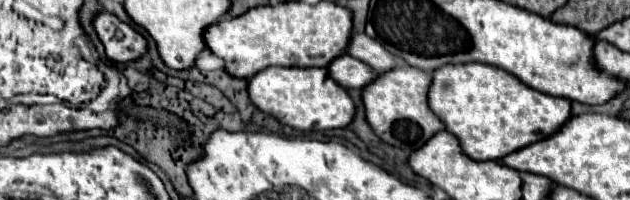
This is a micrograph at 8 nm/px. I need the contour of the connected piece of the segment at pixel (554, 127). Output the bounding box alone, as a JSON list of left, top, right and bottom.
[429,63,571,161]

